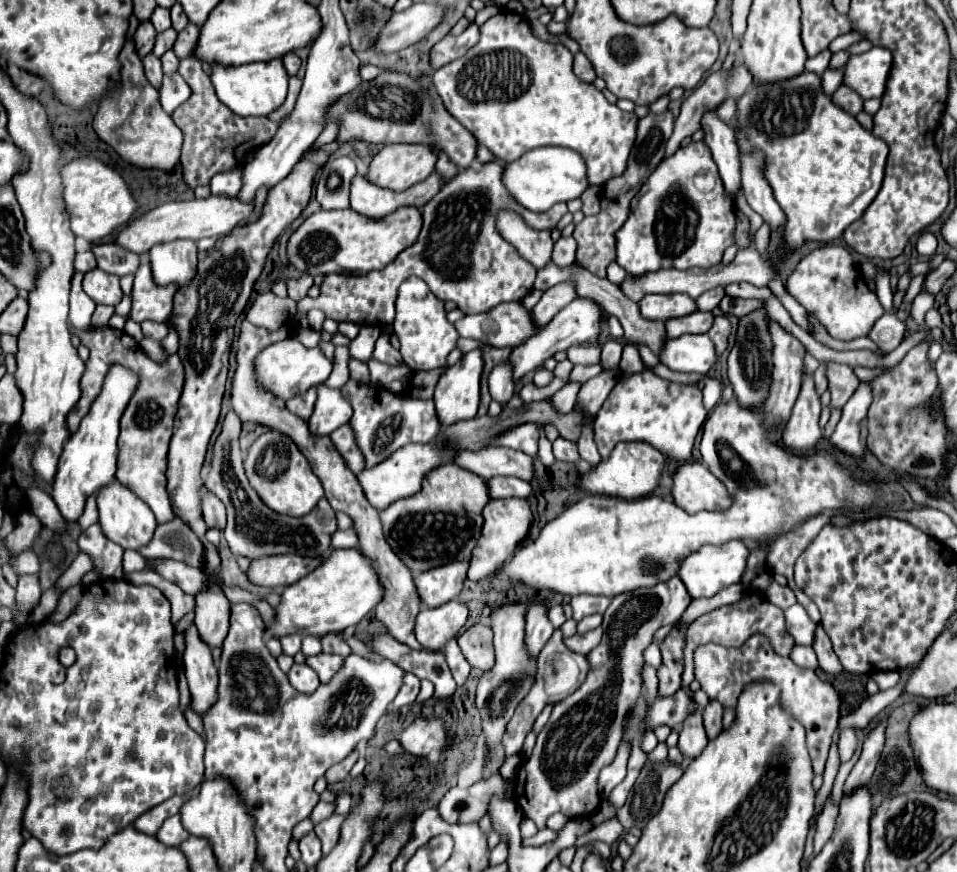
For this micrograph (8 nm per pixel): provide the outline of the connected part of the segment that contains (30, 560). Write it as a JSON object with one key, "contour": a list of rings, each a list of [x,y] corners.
{"contour":[[[26,551],[26,553],[20,553],[20,555],[14,559],[14,563],[10,563],[10,567],[12,567],[12,571],[14,571],[18,577],[22,577],[22,575],[32,575],[32,573],[36,573],[38,567],[40,567],[40,563],[38,563],[38,559],[36,559],[34,553]]]}

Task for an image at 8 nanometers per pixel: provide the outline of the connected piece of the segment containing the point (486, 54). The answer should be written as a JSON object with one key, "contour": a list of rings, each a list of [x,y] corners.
{"contour":[[[502,11],[500,15],[488,19],[480,31],[482,37],[478,45],[474,45],[464,57],[434,71],[434,87],[446,111],[456,117],[480,145],[488,147],[502,161],[514,161],[536,147],[558,145],[582,155],[590,185],[604,185],[608,179],[622,175],[636,139],[638,117],[610,105],[592,83],[580,81],[572,71],[572,53],[564,45],[536,39],[522,15]]]}

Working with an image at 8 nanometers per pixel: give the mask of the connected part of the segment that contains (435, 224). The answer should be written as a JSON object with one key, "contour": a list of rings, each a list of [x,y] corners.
{"contour":[[[490,161],[480,171],[464,169],[450,183],[446,183],[438,197],[432,197],[422,207],[422,231],[414,245],[404,249],[390,265],[368,275],[326,275],[316,299],[302,299],[298,311],[320,309],[336,323],[352,321],[356,325],[392,325],[396,293],[402,281],[416,275],[428,283],[432,293],[442,301],[454,301],[464,315],[486,313],[504,301],[522,301],[533,289],[536,268],[518,255],[518,251],[504,241],[494,223],[500,209],[516,209],[532,229],[552,229],[568,211],[566,203],[550,207],[546,213],[522,209],[502,185],[502,163]]]}

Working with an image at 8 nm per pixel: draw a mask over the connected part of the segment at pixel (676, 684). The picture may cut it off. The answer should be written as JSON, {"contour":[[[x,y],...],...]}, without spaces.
{"contour":[[[676,625],[672,629],[672,633],[660,645],[660,651],[662,651],[662,667],[658,669],[658,679],[660,679],[658,695],[660,697],[670,697],[682,687],[680,675],[682,675],[682,667],[684,667],[684,661],[682,661],[684,631],[686,631],[686,627]]]}

